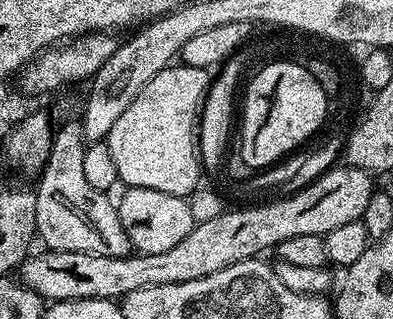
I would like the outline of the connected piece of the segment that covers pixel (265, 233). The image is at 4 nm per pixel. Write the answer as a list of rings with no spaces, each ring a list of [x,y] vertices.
[[[332,167],[328,172],[322,174],[317,181],[312,181],[309,185],[292,193],[286,197],[277,197],[269,200],[267,203],[252,203],[247,207],[240,207],[244,209],[229,208],[222,215],[218,215],[218,219],[210,219],[207,223],[201,225],[193,224],[190,235],[186,235],[186,239],[182,239],[182,243],[178,243],[178,247],[170,247],[170,251],[162,251],[158,255],[150,255],[149,253],[143,255],[129,255],[126,257],[111,257],[110,255],[98,255],[97,253],[83,253],[82,251],[58,251],[57,249],[48,249],[44,253],[33,252],[31,255],[24,258],[24,264],[18,270],[19,280],[24,284],[27,289],[33,289],[40,297],[44,298],[45,302],[51,303],[53,301],[69,301],[70,299],[106,299],[107,301],[113,299],[122,299],[126,295],[130,295],[130,291],[138,291],[142,287],[158,287],[162,283],[186,283],[190,279],[202,279],[206,275],[214,275],[214,271],[222,271],[226,267],[230,267],[239,261],[251,261],[259,258],[260,253],[264,253],[267,249],[275,250],[286,239],[294,239],[294,235],[318,235],[324,237],[330,231],[334,231],[334,227],[343,227],[345,223],[351,221],[359,221],[363,218],[366,211],[366,203],[370,203],[372,194],[374,192],[373,174],[366,172],[364,169],[353,169],[351,167],[343,167],[344,169],[337,169]]]

